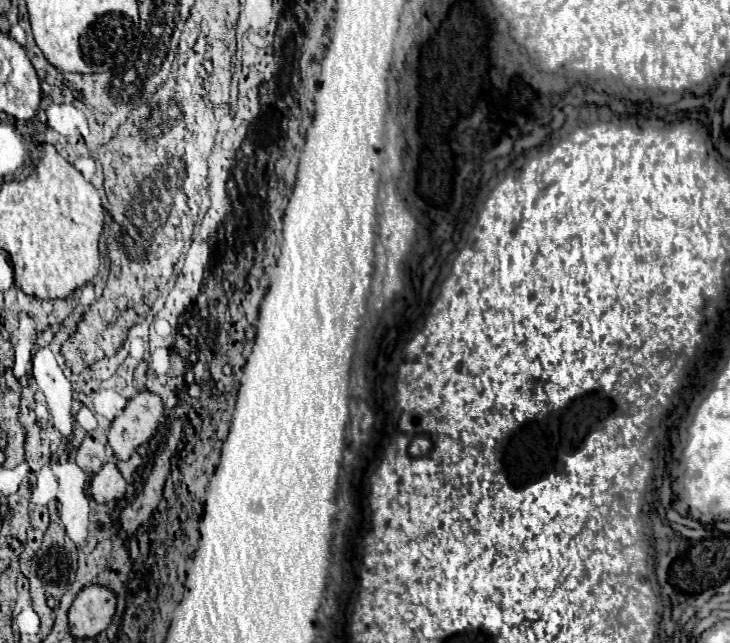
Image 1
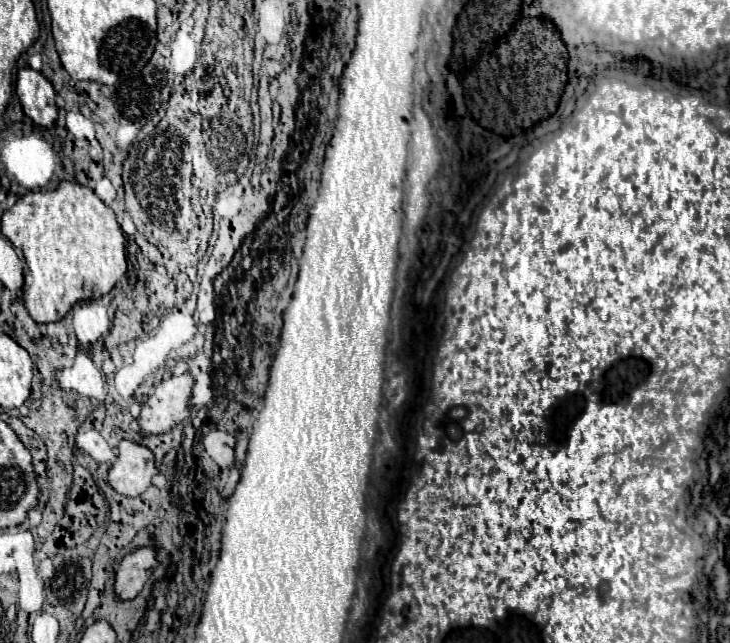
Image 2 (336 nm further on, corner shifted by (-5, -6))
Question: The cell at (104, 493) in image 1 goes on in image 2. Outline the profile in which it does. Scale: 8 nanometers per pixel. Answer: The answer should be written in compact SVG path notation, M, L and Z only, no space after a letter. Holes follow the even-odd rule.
M123 439L117 461L109 469L109 485L121 495L137 497L151 485L153 475L157 475L157 465L151 449Z

